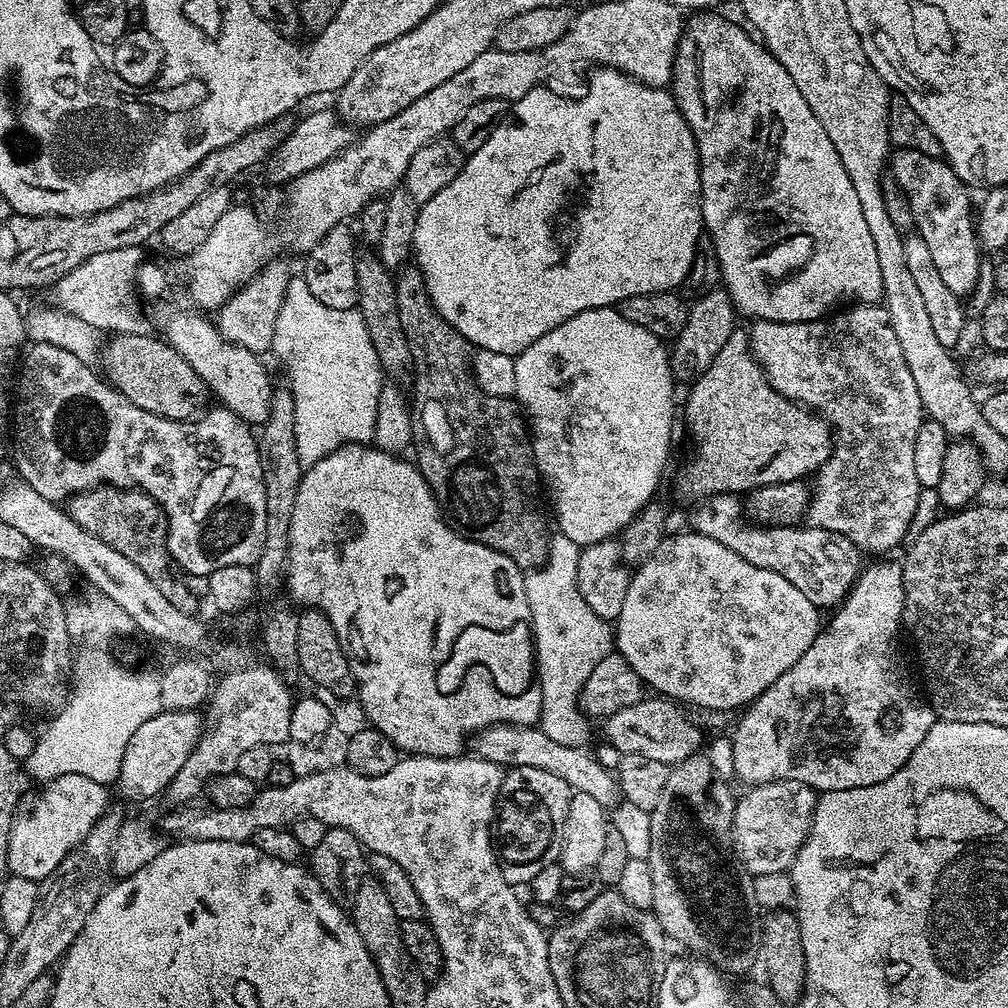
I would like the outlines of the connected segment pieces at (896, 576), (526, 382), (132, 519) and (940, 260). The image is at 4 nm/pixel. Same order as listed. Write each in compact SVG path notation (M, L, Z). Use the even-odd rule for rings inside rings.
M880 558L877 564L872 564L863 569L856 578L856 583L852 586L852 591L848 593L846 599L831 613L832 621L825 623L819 634L814 638L810 650L778 678L767 690L752 701L743 709L740 721L736 724L736 729L730 732L730 739L734 746L734 770L735 779L741 780L744 786L755 786L757 784L769 784L779 780L797 780L806 786L815 788L817 793L833 792L834 790L854 790L855 788L865 788L874 786L878 782L886 782L890 774L897 772L918 750L918 744L926 738L926 734L937 724L938 717L932 711L932 705L923 695L916 693L916 688L912 685L912 680L908 677L908 672L904 669L904 660L900 657L900 644L896 639L900 636L900 628L904 624L904 566L899 559Z
M615 307L582 310L582 314L574 314L562 326L554 326L550 334L542 334L534 346L516 357L514 374L518 381L515 399L522 409L523 415L530 421L530 439L532 442L532 457L536 460L536 469L540 471L543 487L546 489L550 508L556 511L556 520L560 523L559 535L570 538L570 542L593 544L603 540L619 537L632 519L639 514L647 504L653 503L656 487L660 484L660 475L668 464L668 451L672 448L672 384L674 377L670 363L670 352L661 337L650 334L642 326L630 322Z
M101 486L71 497L66 511L78 526L82 526L82 530L100 538L106 546L118 550L118 554L130 558L130 562L146 573L160 587L165 598L178 606L178 610L197 611L198 599L186 590L183 579L172 577L174 561L168 553L168 519L156 499L139 490Z
M896 148L890 156L890 176L896 181L896 185L902 189L904 196L910 202L910 210L914 214L916 223L915 231L926 242L931 256L934 258L934 266L946 282L949 290L961 298L967 298L977 291L979 268L982 265L982 249L977 235L977 227L974 223L974 200L968 197L969 185L964 184L954 174L954 170L948 165L947 160L939 156L922 154L922 150L906 150Z

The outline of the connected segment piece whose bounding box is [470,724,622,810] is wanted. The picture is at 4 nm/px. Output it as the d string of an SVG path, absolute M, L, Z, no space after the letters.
M495 724L492 728L483 728L471 737L470 752L479 760L494 762L505 769L534 766L534 770L558 774L558 778L562 778L562 782L566 782L573 792L590 794L590 798L595 798L598 806L606 810L616 808L622 800L615 775L602 766L595 751L587 747L562 746L561 743L554 742L539 726Z

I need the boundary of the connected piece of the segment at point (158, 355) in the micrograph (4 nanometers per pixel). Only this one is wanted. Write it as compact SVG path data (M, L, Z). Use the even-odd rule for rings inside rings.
M138 332L113 335L109 339L112 341L109 344L107 341L102 348L103 375L134 406L150 414L167 420L193 419L205 407L204 399L209 399L207 386L194 374L190 362L183 360L161 337L159 340L148 335Z

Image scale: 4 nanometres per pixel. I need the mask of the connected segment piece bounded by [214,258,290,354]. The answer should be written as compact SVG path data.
M283 258L271 260L255 278L242 284L240 289L215 313L216 329L230 342L257 354L267 353L272 347L274 326L278 322L278 310L282 310L284 295L288 289L290 273Z

